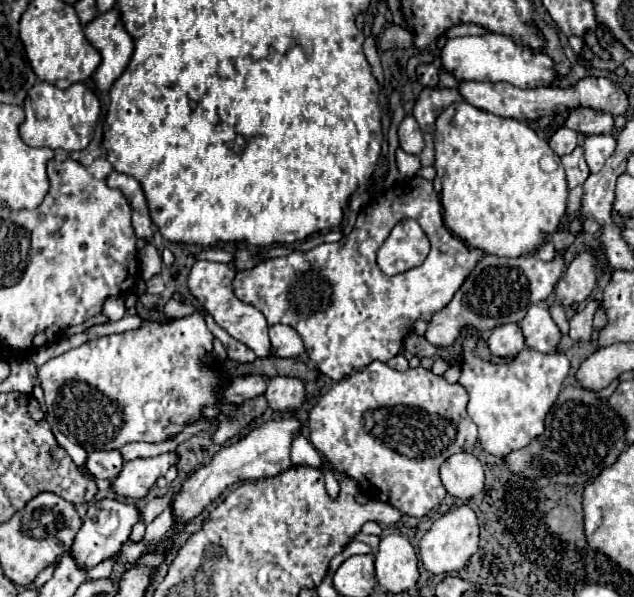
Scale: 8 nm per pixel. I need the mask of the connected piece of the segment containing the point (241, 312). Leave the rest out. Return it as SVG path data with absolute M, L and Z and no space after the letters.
M196 261L192 269L188 271L188 291L200 301L202 309L212 315L212 319L234 339L248 345L258 357L270 355L270 341L268 341L268 323L264 315L258 309L252 309L252 305L244 305L232 289L232 279L236 277L236 269L226 263L214 263L214 261Z

